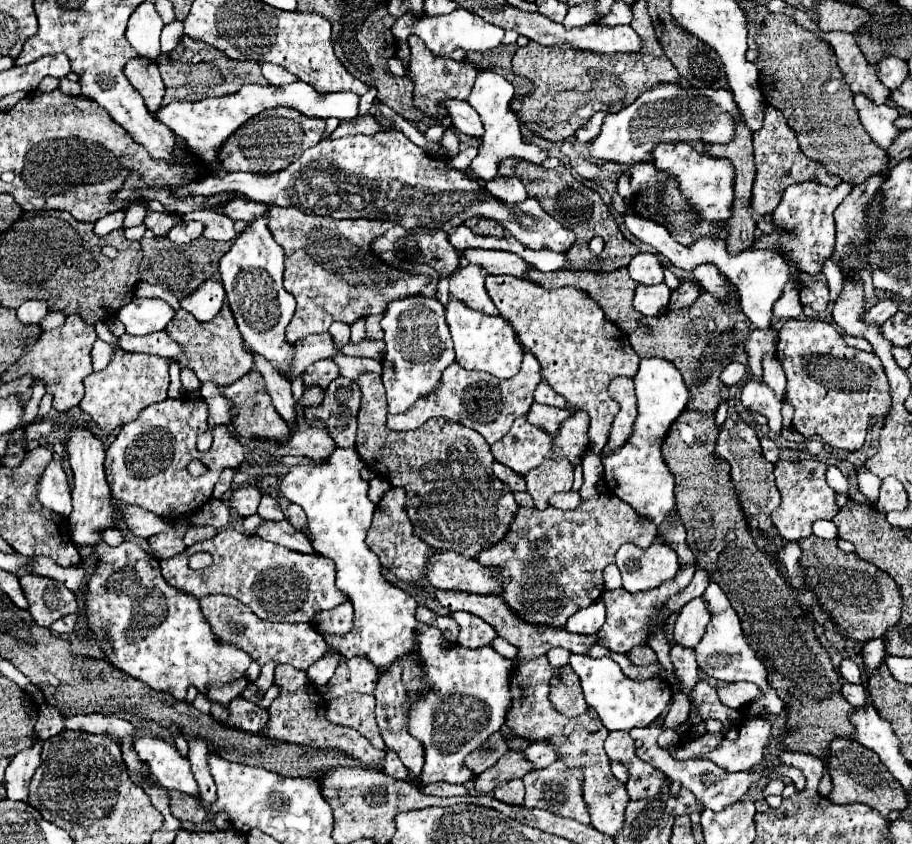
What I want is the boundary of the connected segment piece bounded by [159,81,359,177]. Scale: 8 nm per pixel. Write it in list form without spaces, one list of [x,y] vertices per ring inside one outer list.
[[[295,81],[295,83],[283,85],[283,87],[275,87],[275,85],[265,85],[265,87],[261,87],[261,85],[243,85],[233,95],[209,97],[209,99],[201,99],[201,101],[193,101],[193,103],[191,101],[171,101],[169,105],[163,107],[163,111],[159,111],[159,119],[167,127],[171,127],[177,133],[177,137],[181,137],[187,143],[189,151],[195,155],[195,158],[216,168],[212,176],[224,177],[228,171],[221,166],[221,162],[218,159],[219,145],[237,127],[241,127],[247,119],[259,115],[261,111],[271,109],[271,107],[291,107],[291,109],[299,111],[301,115],[309,117],[309,119],[337,117],[337,119],[343,121],[343,119],[357,117],[357,105],[359,105],[359,97],[355,93],[329,93],[327,97],[321,97],[311,85],[307,85],[303,81]]]

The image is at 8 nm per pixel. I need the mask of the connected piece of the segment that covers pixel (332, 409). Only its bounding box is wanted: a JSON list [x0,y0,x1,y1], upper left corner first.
[303,379,361,447]

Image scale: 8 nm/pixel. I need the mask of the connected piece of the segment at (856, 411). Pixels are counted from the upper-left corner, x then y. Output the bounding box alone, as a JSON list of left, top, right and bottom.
[777,319,891,451]

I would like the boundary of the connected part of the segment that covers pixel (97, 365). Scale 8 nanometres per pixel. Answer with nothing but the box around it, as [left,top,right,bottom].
[91,339,113,371]

